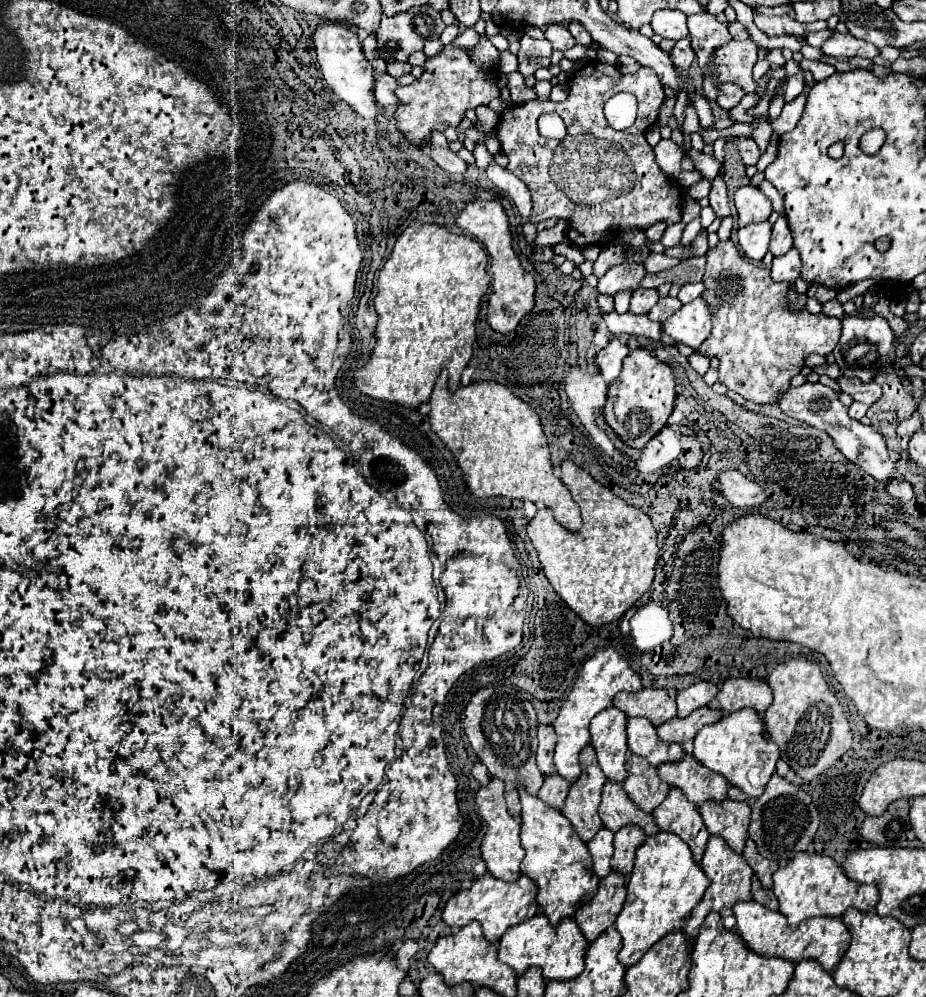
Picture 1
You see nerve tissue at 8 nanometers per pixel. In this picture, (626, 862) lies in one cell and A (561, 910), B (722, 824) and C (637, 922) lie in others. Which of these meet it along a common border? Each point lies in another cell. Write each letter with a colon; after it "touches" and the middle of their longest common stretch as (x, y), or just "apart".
A: apart
B: apart
C: touches (634, 856)

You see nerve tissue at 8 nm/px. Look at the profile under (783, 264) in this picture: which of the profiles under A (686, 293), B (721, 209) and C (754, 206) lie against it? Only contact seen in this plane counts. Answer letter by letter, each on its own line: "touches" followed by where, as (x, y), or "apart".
A: apart
B: apart
C: apart

